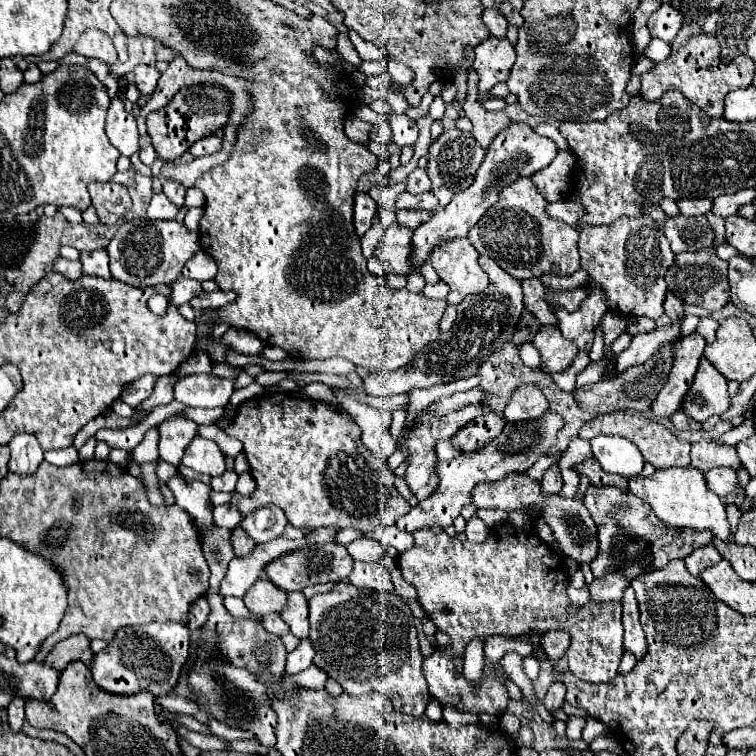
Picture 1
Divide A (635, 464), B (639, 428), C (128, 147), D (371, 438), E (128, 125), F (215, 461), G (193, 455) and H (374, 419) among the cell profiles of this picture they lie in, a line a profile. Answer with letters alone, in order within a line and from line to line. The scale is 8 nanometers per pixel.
A
B
C E
D H
F G

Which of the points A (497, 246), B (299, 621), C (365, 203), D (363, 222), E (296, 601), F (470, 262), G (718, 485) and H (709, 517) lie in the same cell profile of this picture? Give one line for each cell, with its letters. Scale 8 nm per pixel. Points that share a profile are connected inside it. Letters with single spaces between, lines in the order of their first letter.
A
B E
C D
F
G
H

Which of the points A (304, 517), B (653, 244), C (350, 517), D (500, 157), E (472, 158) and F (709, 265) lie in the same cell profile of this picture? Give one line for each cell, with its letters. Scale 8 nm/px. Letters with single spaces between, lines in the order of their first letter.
A C
B
D
E
F

